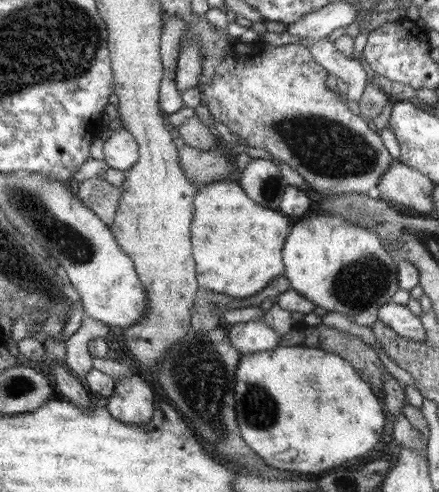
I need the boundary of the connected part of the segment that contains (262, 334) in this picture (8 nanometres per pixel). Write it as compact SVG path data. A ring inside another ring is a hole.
M263 320L230 325L228 334L229 343L243 355L274 349L281 342L281 338Z

